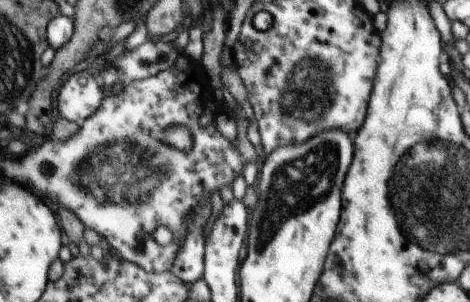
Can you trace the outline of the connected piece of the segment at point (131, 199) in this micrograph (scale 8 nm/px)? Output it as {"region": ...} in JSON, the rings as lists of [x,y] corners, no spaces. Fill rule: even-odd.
{"region":[[[188,57],[188,65],[183,71],[173,66],[151,77],[124,83],[123,90],[118,92],[118,95],[112,95],[104,99],[103,106],[101,106],[95,114],[90,115],[90,117],[84,121],[84,124],[80,126],[78,133],[74,133],[70,139],[66,139],[66,141],[53,141],[47,137],[41,145],[29,149],[24,153],[24,157],[28,159],[28,161],[26,161],[26,167],[28,167],[28,171],[32,173],[32,177],[22,177],[24,173],[16,173],[16,175],[20,175],[20,179],[28,179],[28,183],[32,183],[32,189],[36,191],[36,195],[44,195],[58,208],[72,211],[72,213],[82,221],[84,228],[90,227],[90,229],[94,229],[102,239],[104,238],[108,241],[112,250],[118,253],[124,261],[136,263],[138,267],[144,268],[144,271],[148,273],[162,274],[164,271],[170,271],[172,269],[172,263],[175,262],[176,255],[179,254],[180,245],[184,243],[184,237],[188,235],[188,217],[192,215],[194,207],[198,207],[198,205],[204,203],[204,201],[210,201],[212,193],[216,190],[220,190],[223,186],[232,186],[236,177],[242,175],[246,163],[238,150],[236,141],[226,139],[226,137],[217,130],[216,115],[219,104],[213,95],[214,90],[212,85],[206,81],[201,61],[196,61],[192,59],[192,57]],[[170,127],[186,127],[186,129],[190,131],[190,135],[192,135],[192,149],[190,149],[190,151],[180,151],[180,149],[175,149],[162,142],[163,132]],[[157,227],[166,227],[166,229],[169,229],[172,232],[174,241],[169,245],[164,245],[164,247],[158,245],[158,243],[154,241],[154,237],[151,236]]]}

